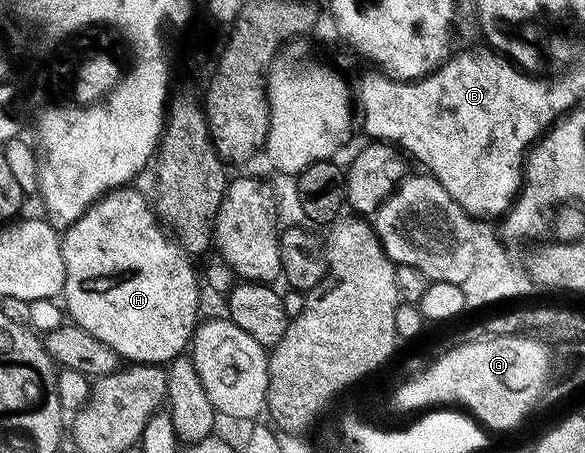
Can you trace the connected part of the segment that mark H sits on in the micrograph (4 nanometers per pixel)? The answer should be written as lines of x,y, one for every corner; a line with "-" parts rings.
122,187
112,193
106,193
96,205
90,208
89,212
83,214
75,224
68,226
61,237
61,250
63,251
63,263
65,264
65,288
63,290
63,309
68,320
72,324
83,327
99,343
105,343
115,351
118,358
129,363
140,363
143,365
161,365
174,361
182,356
190,348
190,341
193,338
194,329
199,324
197,317
197,281
199,285
199,273
193,270
190,254
181,248
180,244
167,232
166,226
159,220
154,206
134,187

